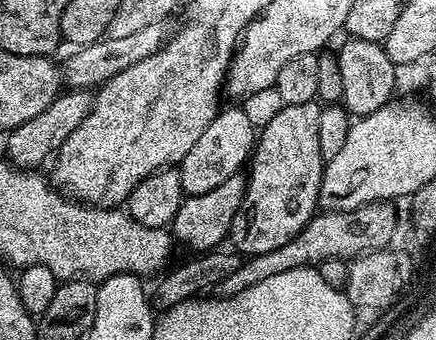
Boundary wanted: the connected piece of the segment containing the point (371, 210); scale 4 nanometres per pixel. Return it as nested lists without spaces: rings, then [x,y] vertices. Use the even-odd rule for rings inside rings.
[[[380,201],[361,205],[352,211],[323,211],[316,213],[311,220],[281,249],[273,249],[269,253],[252,255],[244,258],[240,267],[235,270],[225,281],[218,283],[213,291],[218,298],[228,299],[237,293],[245,293],[245,289],[250,289],[252,285],[257,285],[257,281],[266,281],[268,277],[273,277],[276,273],[289,273],[289,269],[298,267],[315,267],[325,259],[342,259],[351,261],[356,256],[361,256],[369,251],[379,251],[386,248],[391,238],[395,235],[395,226],[399,219],[395,216],[395,211],[390,202]]]

